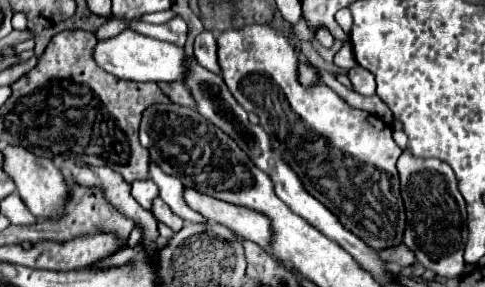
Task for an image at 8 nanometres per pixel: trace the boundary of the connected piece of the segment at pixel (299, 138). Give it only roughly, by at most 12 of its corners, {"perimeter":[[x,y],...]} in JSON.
{"perimeter":[[284,31],[218,37],[230,93],[338,221],[404,239],[380,117],[304,89]]}

